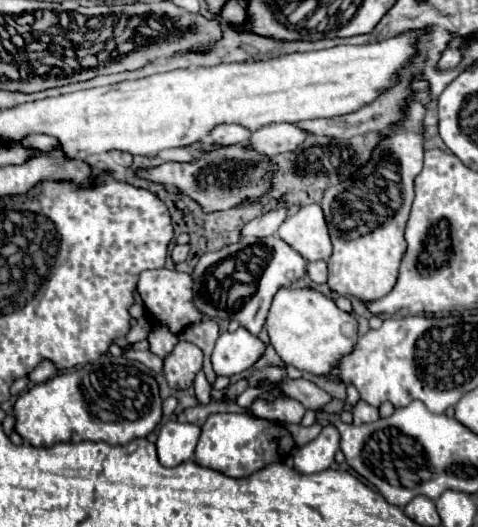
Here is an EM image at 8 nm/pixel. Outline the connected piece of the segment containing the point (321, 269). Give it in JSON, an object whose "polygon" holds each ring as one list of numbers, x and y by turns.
{"polygon":[[314,261,308,265,308,275,314,283,326,283,326,263,324,261]]}

